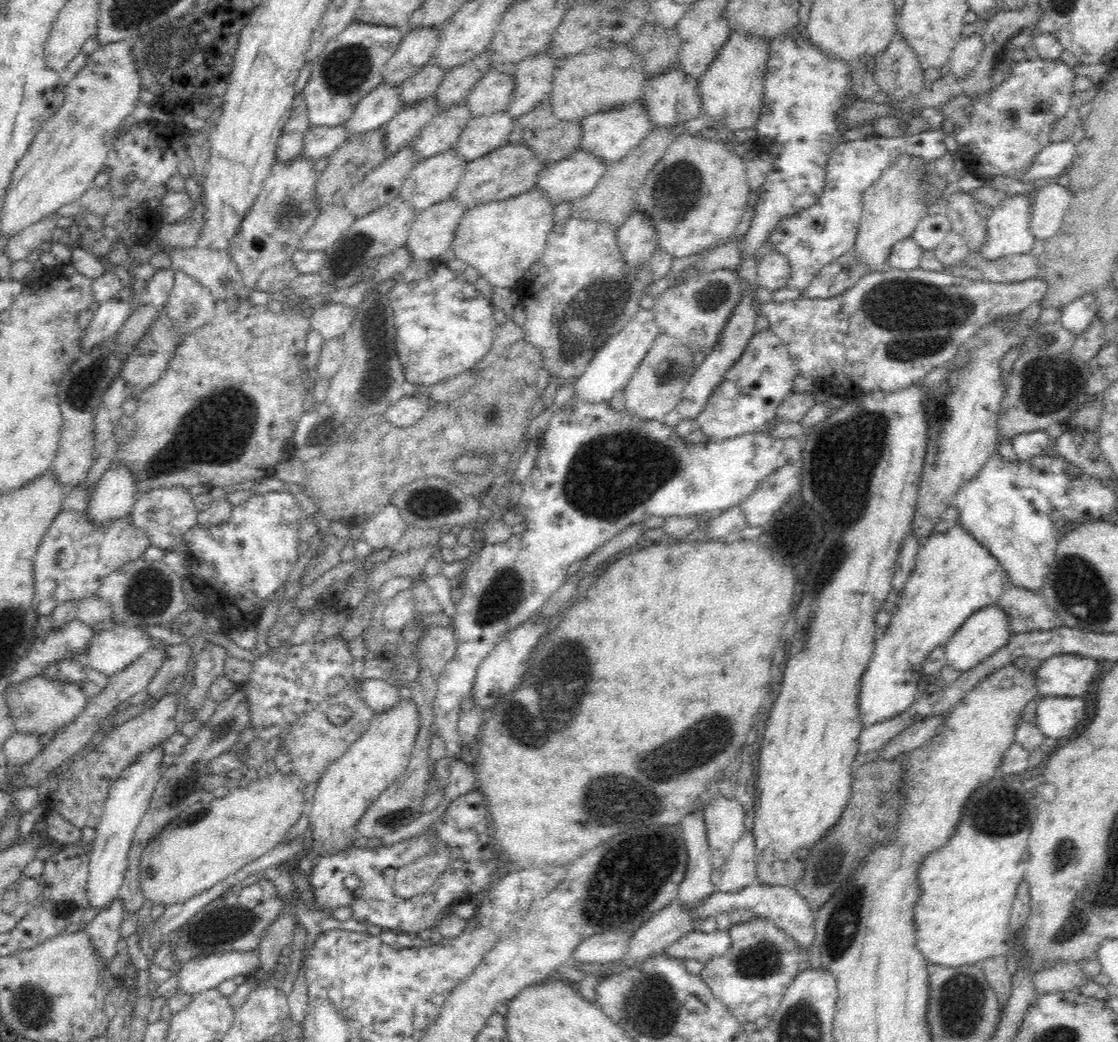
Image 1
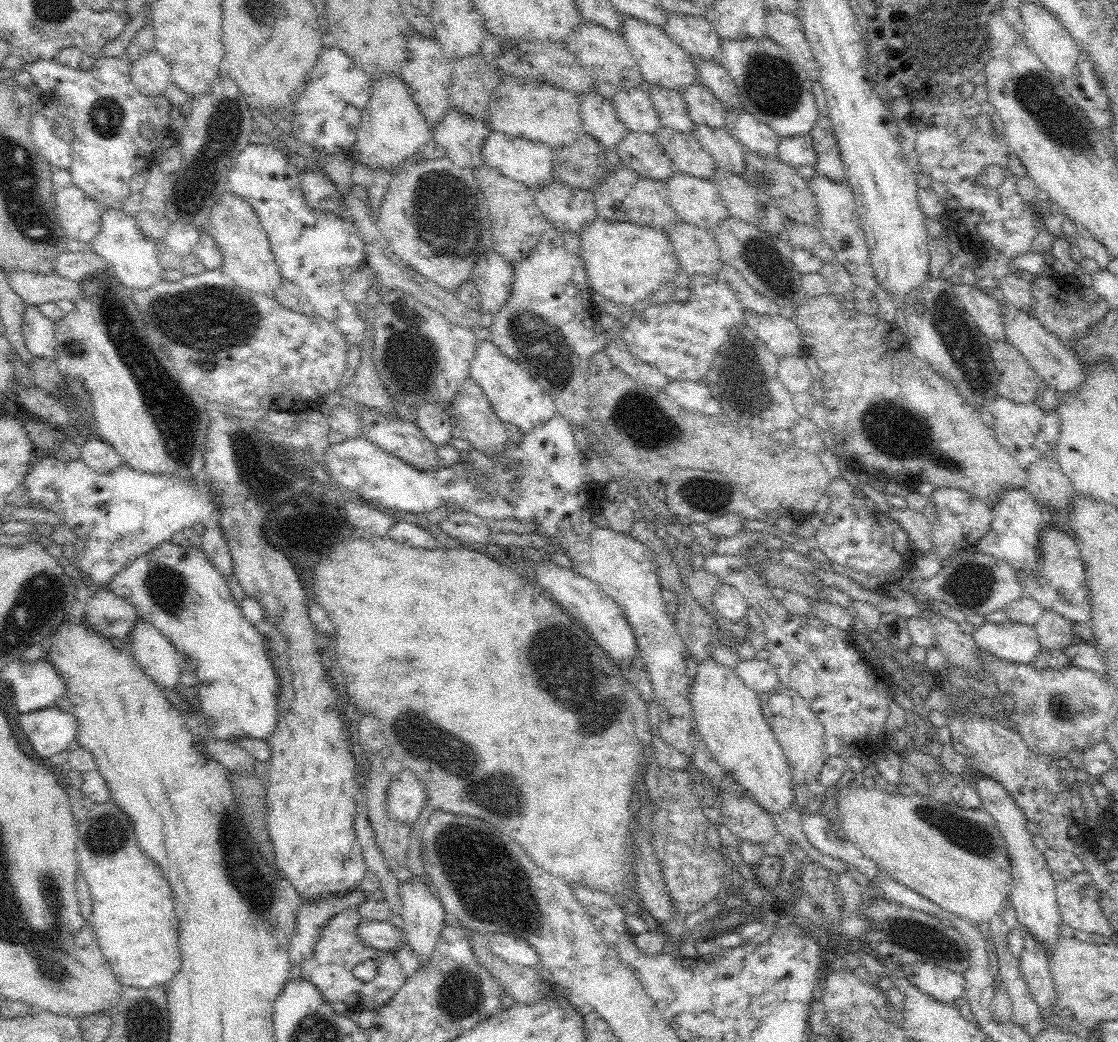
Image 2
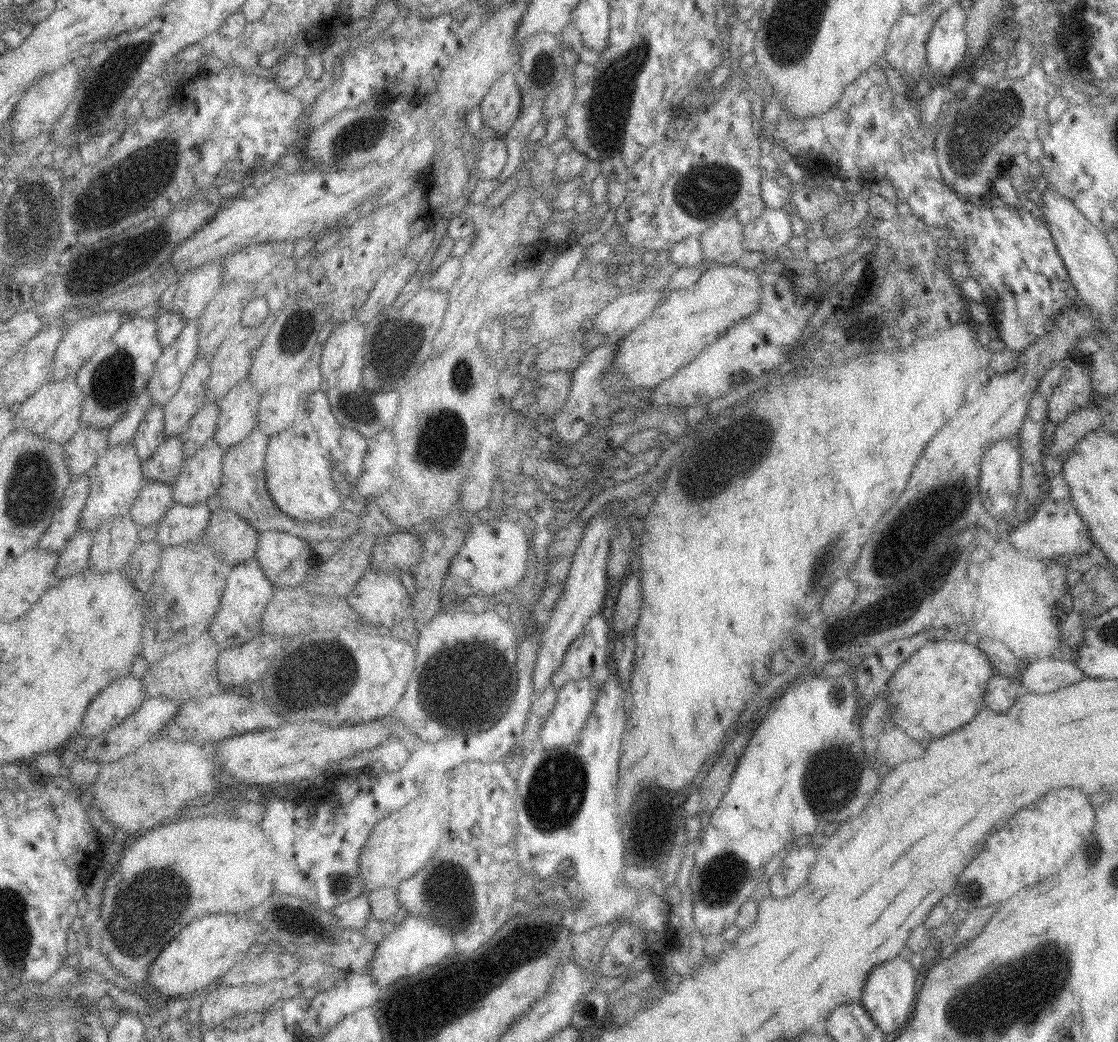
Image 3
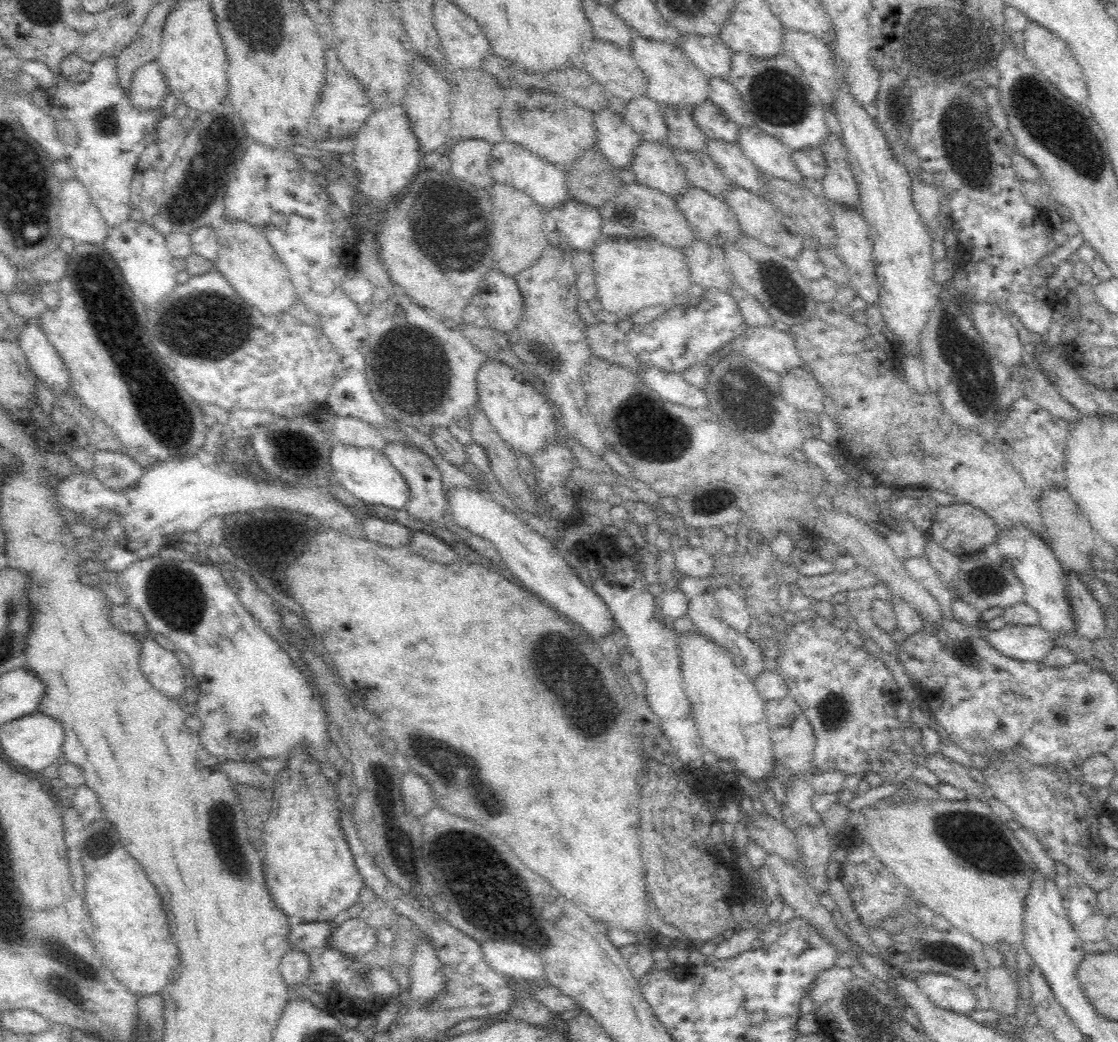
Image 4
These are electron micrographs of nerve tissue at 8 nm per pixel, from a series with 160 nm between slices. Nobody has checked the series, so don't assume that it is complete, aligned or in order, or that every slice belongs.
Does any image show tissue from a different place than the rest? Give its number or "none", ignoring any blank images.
none

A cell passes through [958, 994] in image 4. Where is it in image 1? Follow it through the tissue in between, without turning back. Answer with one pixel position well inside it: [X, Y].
[204, 973]

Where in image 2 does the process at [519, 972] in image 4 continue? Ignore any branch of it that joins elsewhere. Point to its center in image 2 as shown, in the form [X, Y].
[515, 951]

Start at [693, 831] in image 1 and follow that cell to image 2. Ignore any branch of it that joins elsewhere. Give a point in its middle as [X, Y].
[423, 915]

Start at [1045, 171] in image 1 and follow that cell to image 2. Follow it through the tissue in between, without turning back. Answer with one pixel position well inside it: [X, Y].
[59, 154]

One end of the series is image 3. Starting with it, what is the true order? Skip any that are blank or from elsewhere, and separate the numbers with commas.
3, 4, 2, 1

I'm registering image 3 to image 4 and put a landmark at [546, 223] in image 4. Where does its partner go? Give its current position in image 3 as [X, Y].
[272, 589]

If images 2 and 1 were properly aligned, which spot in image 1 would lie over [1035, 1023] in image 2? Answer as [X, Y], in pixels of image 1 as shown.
[97, 1030]

